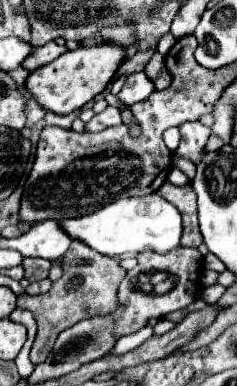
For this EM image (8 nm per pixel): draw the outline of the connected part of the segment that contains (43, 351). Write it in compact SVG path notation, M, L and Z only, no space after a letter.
M77 239L71 241L67 255L63 255L61 269L63 269L63 277L53 281L53 287L49 289L49 293L45 295L25 295L23 293L17 297L17 307L31 311L37 319L39 329L37 329L37 337L31 349L31 361L35 365L43 363L57 335L63 329L75 325L81 319L89 319L95 315L109 315L111 311L115 311L115 307L119 307L117 289L119 289L119 283L127 275L127 269L121 267L121 259L99 255L97 251L91 251L91 247L87 247L85 243L79 243Z

